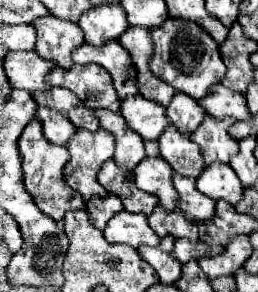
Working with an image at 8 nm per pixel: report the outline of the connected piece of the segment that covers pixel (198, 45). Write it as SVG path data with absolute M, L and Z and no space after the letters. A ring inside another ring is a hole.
M168 18L160 28L150 30L150 36L154 40L154 58L150 62L150 70L174 90L200 100L208 96L212 86L222 82L226 66L220 58L218 44L200 26L186 20Z

